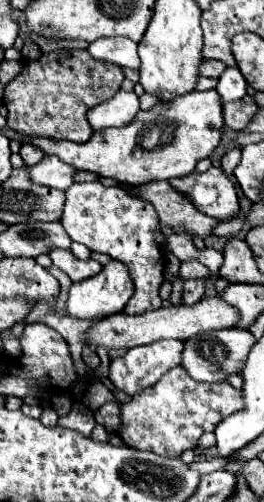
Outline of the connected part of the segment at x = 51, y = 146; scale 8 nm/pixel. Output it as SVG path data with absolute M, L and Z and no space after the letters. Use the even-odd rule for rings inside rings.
M215 89L207 92L189 92L173 98L171 102L161 102L153 110L139 112L135 120L123 128L103 128L93 132L91 140L85 144L77 142L57 142L47 138L33 138L31 144L39 146L49 156L59 156L63 162L73 164L77 170L89 170L99 176L115 178L127 186L141 186L153 180L169 180L187 176L195 170L197 162L207 158L221 142L223 130L223 108ZM175 124L177 136L147 136L151 126Z

